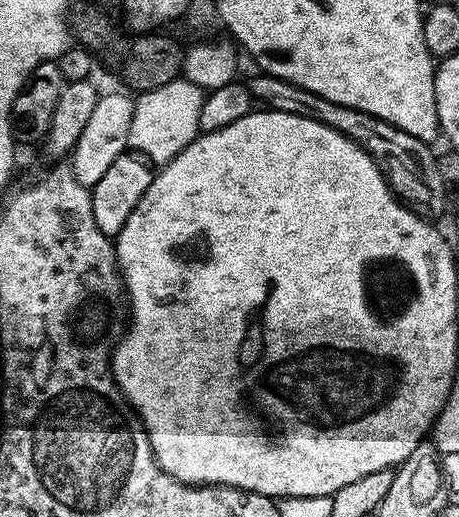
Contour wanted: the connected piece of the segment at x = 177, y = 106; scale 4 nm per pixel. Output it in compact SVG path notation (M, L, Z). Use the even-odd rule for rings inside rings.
M184 77L161 89L142 92L135 99L133 125L129 125L130 150L140 151L153 165L173 161L177 153L185 150L200 135L201 105L205 91Z

